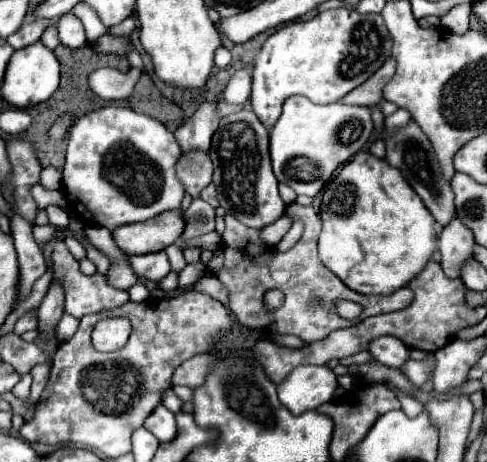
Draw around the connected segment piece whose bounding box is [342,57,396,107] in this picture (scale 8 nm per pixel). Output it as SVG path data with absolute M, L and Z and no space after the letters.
M388 57L384 61L384 67L380 67L380 71L376 71L376 75L372 75L372 79L368 79L364 85L350 91L342 101L348 105L366 105L366 107L378 105L382 101L382 87L388 83L388 79L394 75L394 71L396 71L396 61L392 57Z

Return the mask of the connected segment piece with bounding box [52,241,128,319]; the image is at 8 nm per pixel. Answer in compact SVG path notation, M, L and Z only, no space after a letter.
M64 241L56 243L54 253L52 253L52 261L54 261L54 279L58 279L62 283L64 293L66 293L66 303L64 303L66 313L70 313L70 315L74 315L74 317L80 319L80 317L84 317L88 313L98 313L102 309L114 309L114 307L118 307L118 305L122 305L122 303L128 301L128 293L124 289L112 287L108 283L106 275L102 275L102 273L94 273L90 277L82 275L80 269L78 269L80 267L78 261L70 255L68 247L64 245Z

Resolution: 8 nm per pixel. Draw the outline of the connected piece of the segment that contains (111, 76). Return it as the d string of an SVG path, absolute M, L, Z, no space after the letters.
M102 67L88 75L88 85L90 91L104 101L122 101L134 93L140 75L138 68L130 68L126 73L122 73L112 67Z

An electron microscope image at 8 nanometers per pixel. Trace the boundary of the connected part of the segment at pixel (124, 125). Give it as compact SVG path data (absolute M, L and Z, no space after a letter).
M106 105L76 117L66 133L68 151L64 165L64 193L66 199L76 209L78 217L86 223L96 223L106 229L116 229L128 223L148 221L164 211L178 209L184 197L184 189L176 179L174 163L180 157L182 149L174 139L174 133L166 129L158 119L136 113L130 107Z

